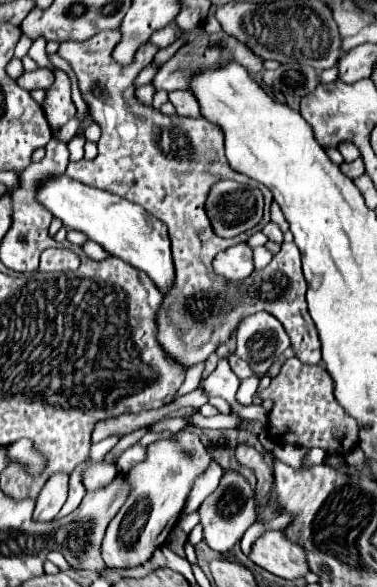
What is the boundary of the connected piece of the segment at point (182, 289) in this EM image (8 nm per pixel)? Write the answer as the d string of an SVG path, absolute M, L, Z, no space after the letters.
M101 31L87 41L65 41L59 45L57 53L67 59L77 73L81 95L89 105L89 115L93 123L101 127L97 157L93 161L83 159L69 163L65 174L85 185L133 201L167 225L175 281L157 311L157 339L161 341L161 349L171 355L169 359L191 369L193 365L207 361L217 345L227 343L241 319L267 311L283 323L299 361L309 365L321 363L321 341L313 319L307 313L307 283L301 253L294 242L284 242L265 271L255 271L245 281L231 283L213 273L213 257L243 241L243 235L235 239L217 237L203 209L207 191L217 181L227 179L229 165L223 153L223 133L203 117L169 117L151 105L137 101L135 77L153 61L159 49L147 41L137 49L133 63L121 65L111 57L117 41L121 41L119 31Z

